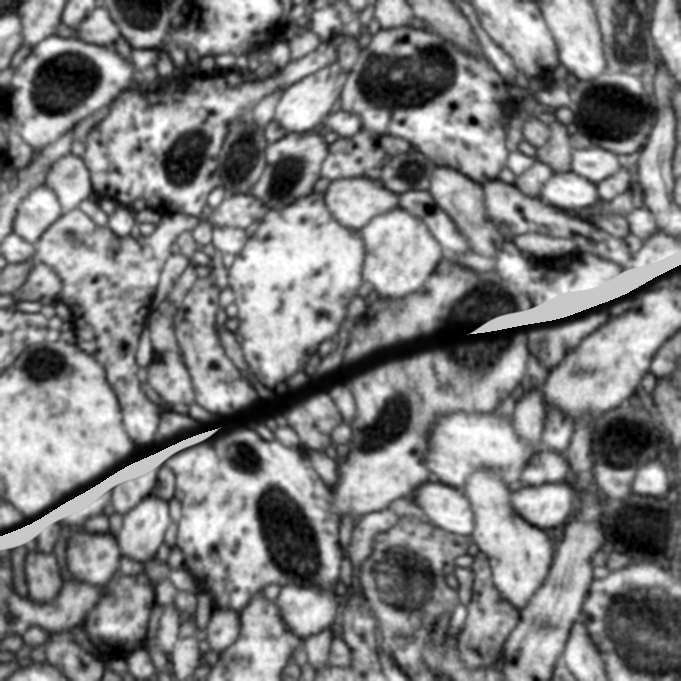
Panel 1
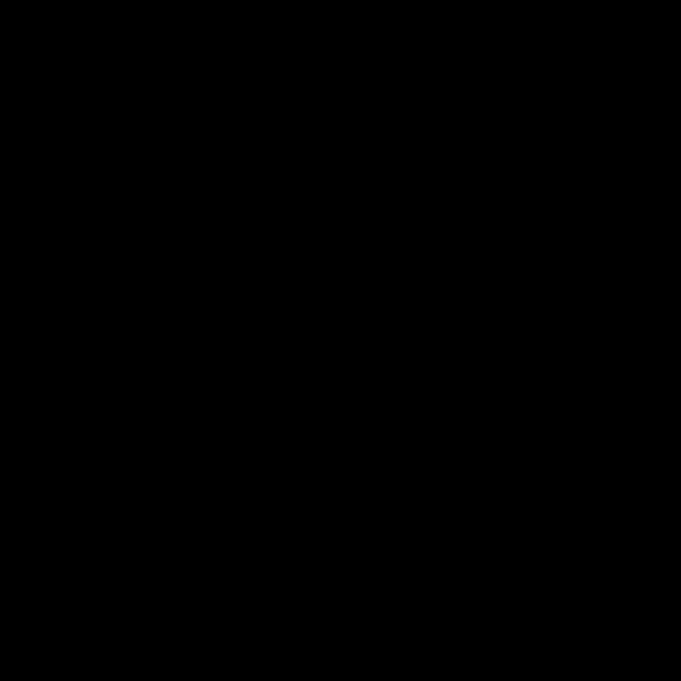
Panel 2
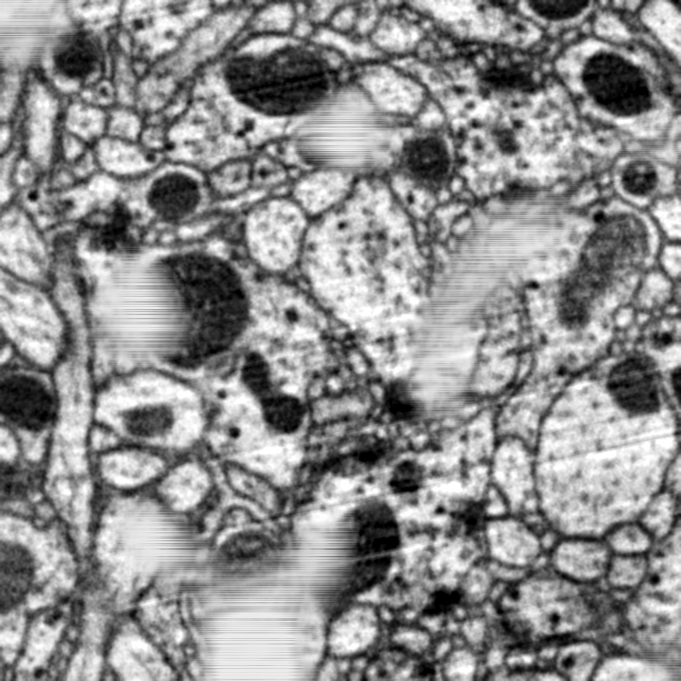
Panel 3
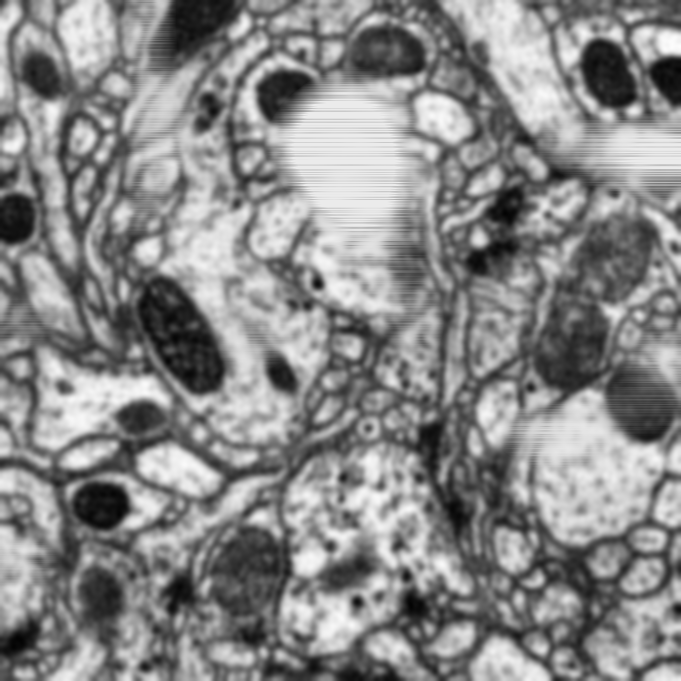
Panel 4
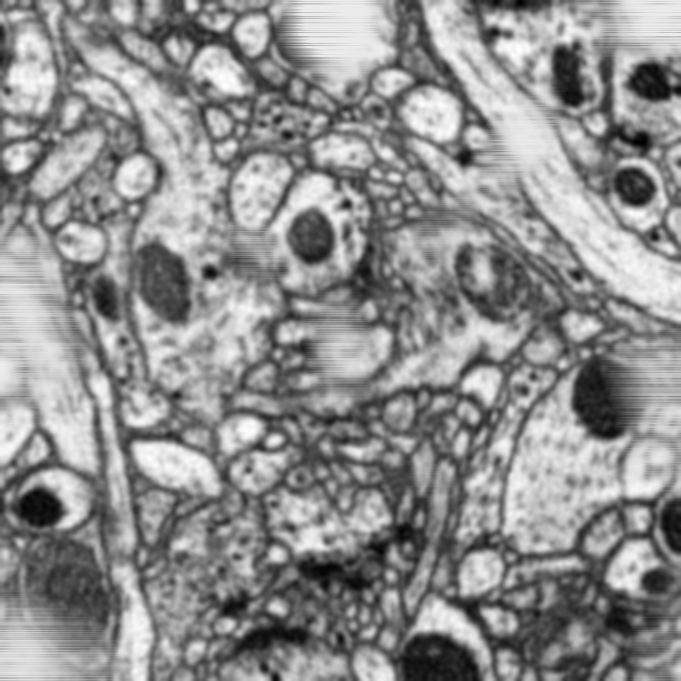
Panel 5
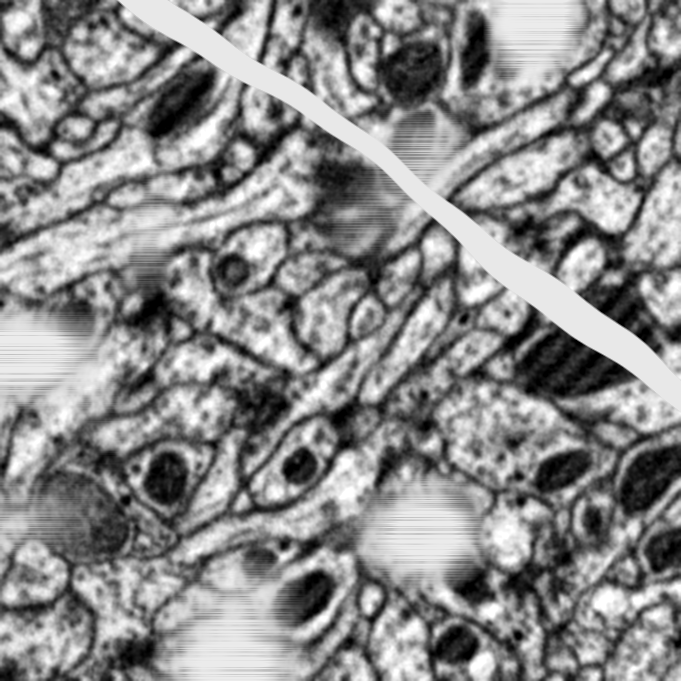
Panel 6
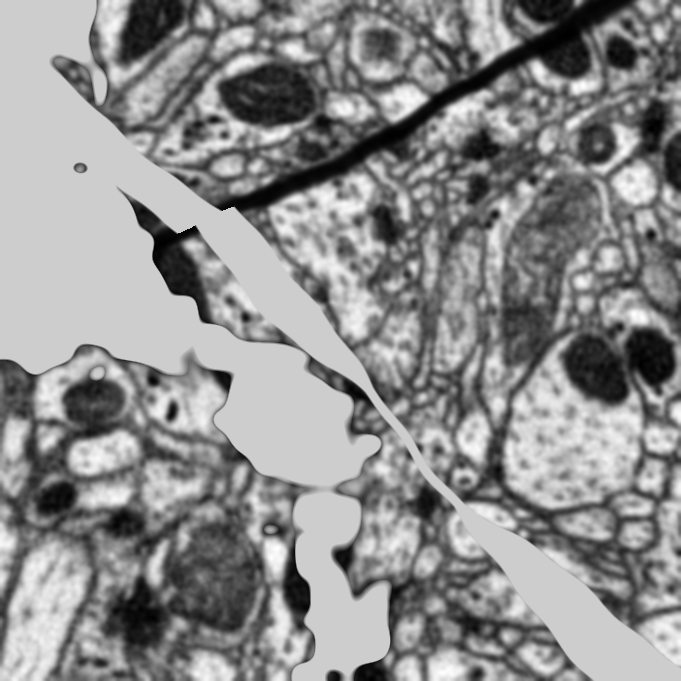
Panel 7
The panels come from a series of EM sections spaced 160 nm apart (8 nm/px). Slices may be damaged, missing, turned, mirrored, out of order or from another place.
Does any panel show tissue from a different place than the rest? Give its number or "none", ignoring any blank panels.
6

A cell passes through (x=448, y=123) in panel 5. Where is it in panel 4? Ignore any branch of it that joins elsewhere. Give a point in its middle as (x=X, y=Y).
(x=436, y=115)

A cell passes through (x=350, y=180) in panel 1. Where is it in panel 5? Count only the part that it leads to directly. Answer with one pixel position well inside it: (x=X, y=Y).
(x=330, y=151)

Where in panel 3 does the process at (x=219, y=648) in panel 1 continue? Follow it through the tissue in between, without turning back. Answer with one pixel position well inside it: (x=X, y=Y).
(x=409, y=639)

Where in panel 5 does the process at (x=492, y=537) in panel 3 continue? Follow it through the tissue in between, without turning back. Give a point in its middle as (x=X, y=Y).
(x=480, y=571)

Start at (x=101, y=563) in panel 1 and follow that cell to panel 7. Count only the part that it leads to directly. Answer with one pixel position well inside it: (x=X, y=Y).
(x=595, y=525)

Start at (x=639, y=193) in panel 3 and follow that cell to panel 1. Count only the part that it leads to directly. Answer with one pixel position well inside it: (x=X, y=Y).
(x=72, y=181)

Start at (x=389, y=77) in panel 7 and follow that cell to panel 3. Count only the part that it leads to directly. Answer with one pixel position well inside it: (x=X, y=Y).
(x=394, y=36)

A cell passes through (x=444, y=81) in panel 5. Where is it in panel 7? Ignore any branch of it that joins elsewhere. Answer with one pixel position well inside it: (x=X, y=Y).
(x=423, y=68)

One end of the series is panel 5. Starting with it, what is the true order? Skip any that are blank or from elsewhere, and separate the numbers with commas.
5, 4, 7, 3, 1

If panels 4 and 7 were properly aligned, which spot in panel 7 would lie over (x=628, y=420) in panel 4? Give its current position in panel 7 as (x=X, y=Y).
(x=594, y=395)

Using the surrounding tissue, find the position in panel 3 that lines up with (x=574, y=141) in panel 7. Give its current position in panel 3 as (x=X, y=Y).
(x=623, y=179)

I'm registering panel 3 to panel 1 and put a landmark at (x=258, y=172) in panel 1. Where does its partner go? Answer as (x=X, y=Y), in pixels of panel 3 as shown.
(x=409, y=153)

